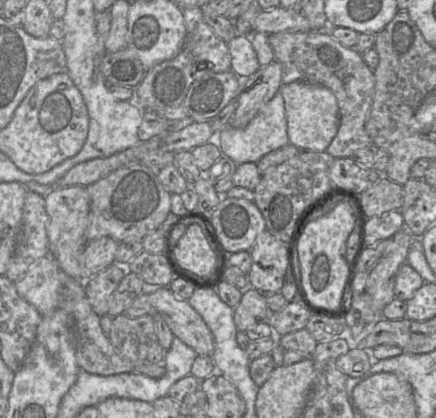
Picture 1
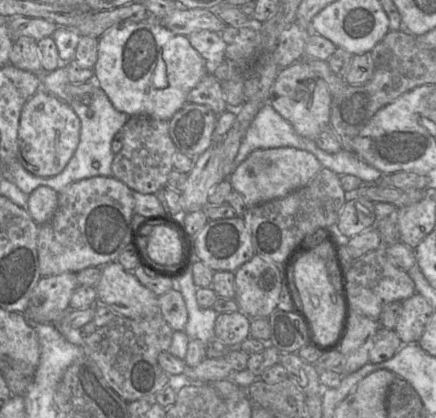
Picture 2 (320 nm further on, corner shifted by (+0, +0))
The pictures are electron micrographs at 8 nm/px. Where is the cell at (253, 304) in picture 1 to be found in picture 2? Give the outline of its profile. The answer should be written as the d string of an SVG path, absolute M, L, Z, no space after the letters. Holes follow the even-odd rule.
M241 311L218 314L215 338L230 347L238 347L250 333L250 318Z

